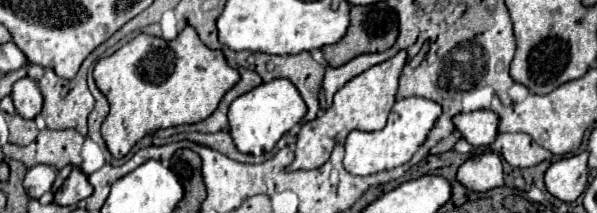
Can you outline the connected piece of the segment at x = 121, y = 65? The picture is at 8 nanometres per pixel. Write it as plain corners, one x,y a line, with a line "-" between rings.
186,26
176,40
166,42
158,36
138,34
134,40
124,44
112,56
102,58
94,68
94,80
100,92
110,102
110,114
102,124
102,138
114,158
124,158
138,140
146,134
156,132
160,128
180,126
180,124
196,124
206,120
220,104
222,96
240,80
236,68
232,68
220,50
210,50
202,44
196,30

